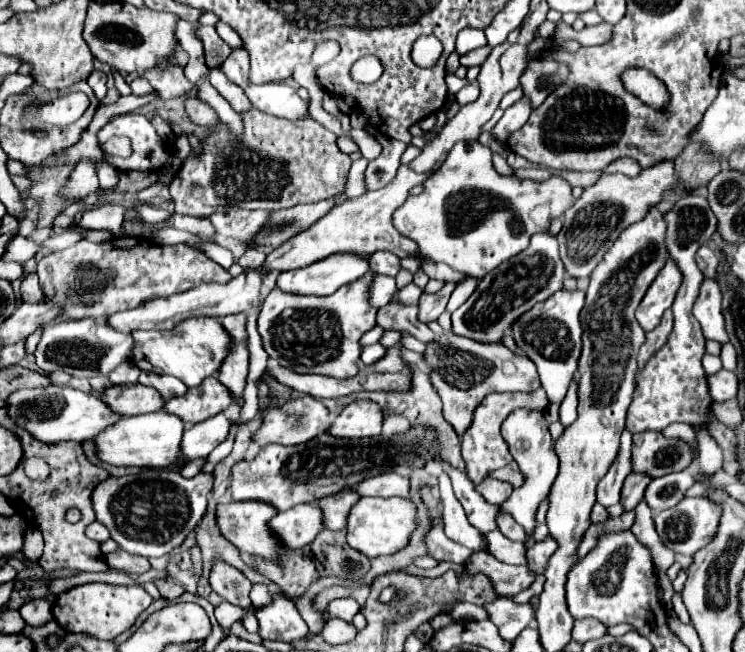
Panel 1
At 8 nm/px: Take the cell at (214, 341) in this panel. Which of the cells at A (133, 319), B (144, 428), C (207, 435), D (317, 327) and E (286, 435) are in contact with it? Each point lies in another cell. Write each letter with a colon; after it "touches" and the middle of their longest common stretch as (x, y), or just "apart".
A: touches (176, 324)
B: apart
C: apart
D: apart
E: apart

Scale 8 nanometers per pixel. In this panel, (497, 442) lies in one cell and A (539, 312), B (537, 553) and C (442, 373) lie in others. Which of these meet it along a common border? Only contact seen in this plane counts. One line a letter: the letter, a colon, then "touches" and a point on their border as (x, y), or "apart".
A: touches (546, 395)
B: apart
C: touches (491, 393)

